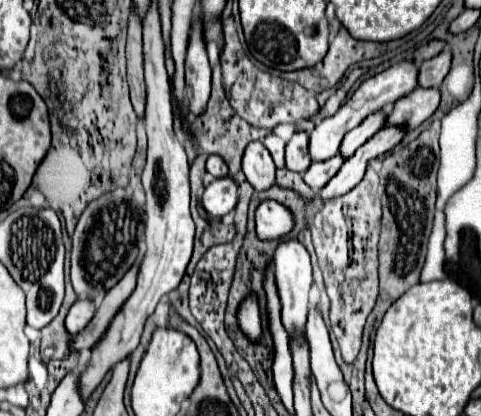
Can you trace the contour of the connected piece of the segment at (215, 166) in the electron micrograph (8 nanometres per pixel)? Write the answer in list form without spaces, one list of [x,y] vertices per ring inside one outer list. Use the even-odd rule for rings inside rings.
[[[211,155],[209,159],[207,159],[207,171],[213,175],[213,177],[225,177],[227,175],[227,165],[225,165],[225,161],[221,159],[221,157],[217,157],[217,155]]]

